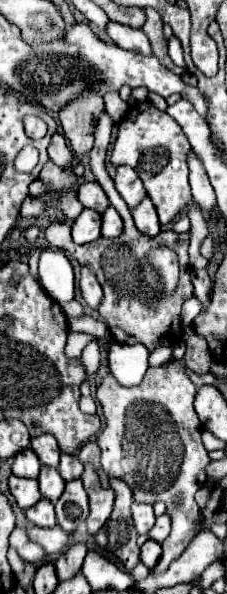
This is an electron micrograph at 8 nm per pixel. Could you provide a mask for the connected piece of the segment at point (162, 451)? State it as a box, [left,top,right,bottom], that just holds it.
[96,360,210,574]

